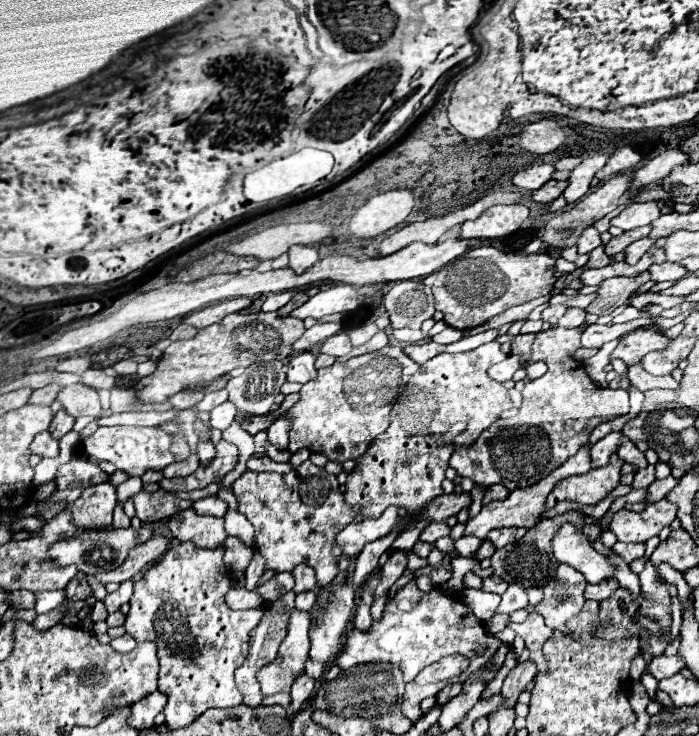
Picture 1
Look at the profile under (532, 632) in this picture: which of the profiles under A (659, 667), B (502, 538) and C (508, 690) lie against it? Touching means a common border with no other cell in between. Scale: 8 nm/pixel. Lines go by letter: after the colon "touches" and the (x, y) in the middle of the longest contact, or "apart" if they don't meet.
A: apart
B: apart
C: touches (534, 663)

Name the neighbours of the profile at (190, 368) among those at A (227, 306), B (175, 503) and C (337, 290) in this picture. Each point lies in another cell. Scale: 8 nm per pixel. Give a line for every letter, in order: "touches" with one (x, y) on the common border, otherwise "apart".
A: touches (220, 320)
B: apart
C: touches (296, 317)

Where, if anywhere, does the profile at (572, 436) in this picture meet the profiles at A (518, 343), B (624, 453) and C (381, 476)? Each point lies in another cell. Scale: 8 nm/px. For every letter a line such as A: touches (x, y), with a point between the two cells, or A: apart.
A: touches (531, 347)
B: apart
C: touches (478, 436)

